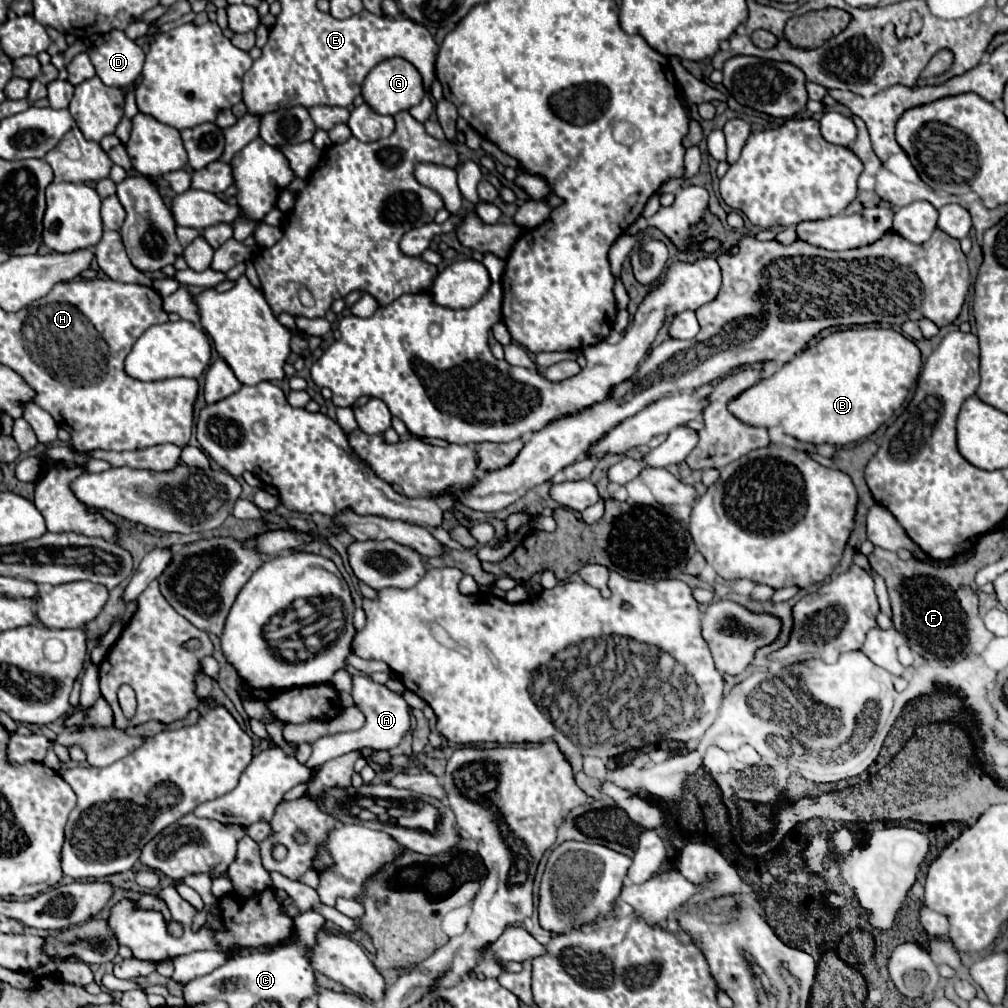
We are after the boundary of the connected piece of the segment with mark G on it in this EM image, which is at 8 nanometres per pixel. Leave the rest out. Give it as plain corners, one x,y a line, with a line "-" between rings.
388,58
382,60
378,66
374,66
368,76
362,82
362,98
364,102
378,114
390,114
394,116
400,110
408,110
422,102
424,98
424,86
420,72
404,58

